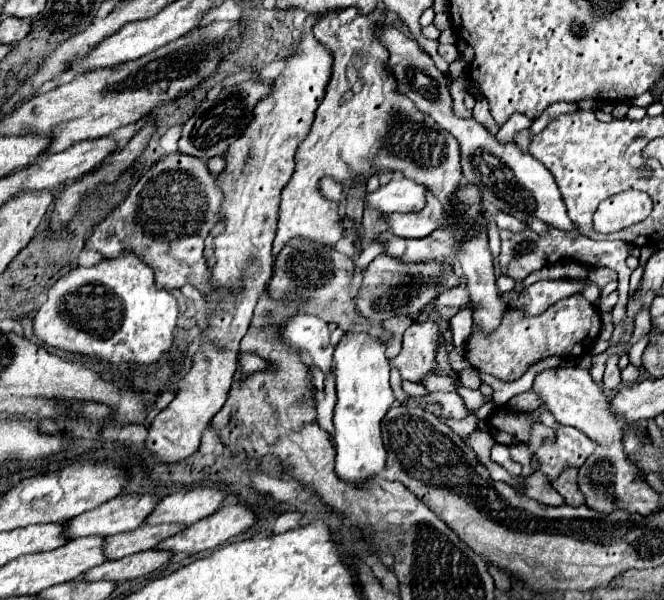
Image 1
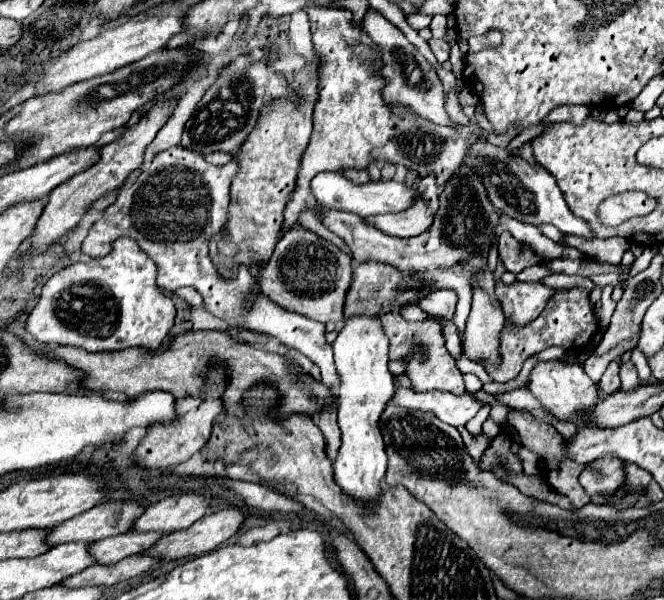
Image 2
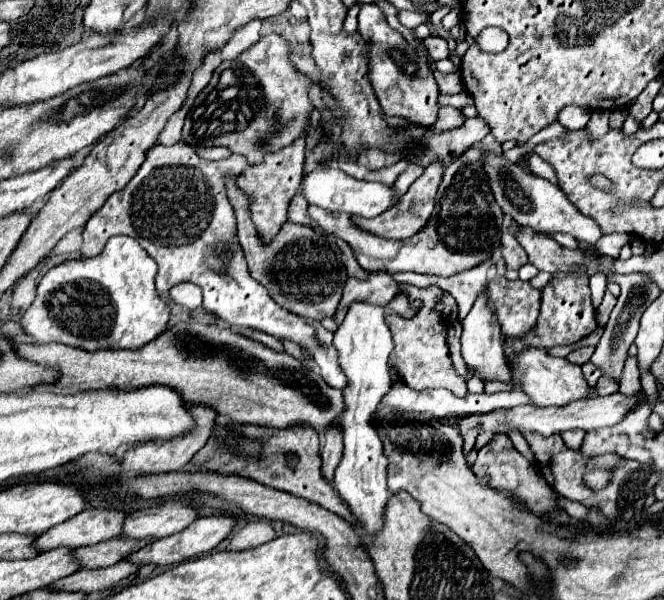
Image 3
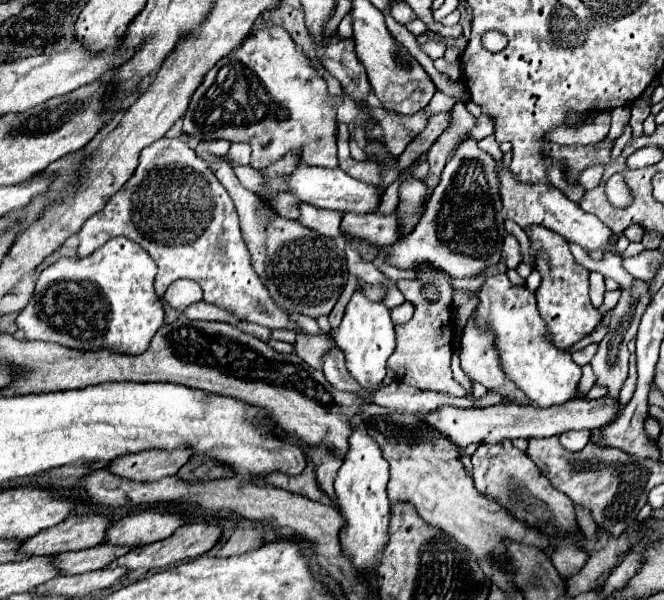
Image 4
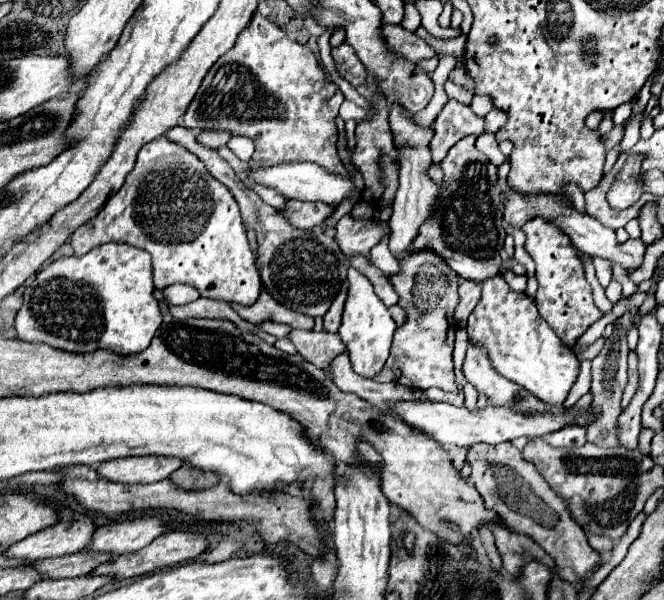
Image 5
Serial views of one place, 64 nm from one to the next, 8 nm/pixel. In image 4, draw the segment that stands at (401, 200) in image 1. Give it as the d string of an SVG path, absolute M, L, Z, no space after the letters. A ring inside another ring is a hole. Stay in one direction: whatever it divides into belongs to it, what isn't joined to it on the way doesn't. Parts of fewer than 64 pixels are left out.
M298 166L296 172L288 178L290 192L296 194L302 202L308 202L316 208L338 210L338 212L354 212L354 214L374 214L380 208L382 192L374 184L360 182L348 176L340 168L318 168L318 166Z

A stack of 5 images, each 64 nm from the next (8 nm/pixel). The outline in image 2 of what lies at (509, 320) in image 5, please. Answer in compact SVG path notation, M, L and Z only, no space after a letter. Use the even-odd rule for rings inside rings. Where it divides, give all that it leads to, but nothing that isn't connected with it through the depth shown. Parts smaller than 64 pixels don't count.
M502 282L496 284L496 296L504 308L504 316L518 326L540 316L554 292L554 288L548 288L542 282L514 282L510 286ZM548 360L548 362L538 362L536 368L530 374L532 382L528 390L542 402L544 408L548 408L558 420L572 422L576 426L586 424L586 414L594 410L594 406L600 402L598 398L598 388L596 384L588 378L582 366L570 366L568 362L560 360Z

